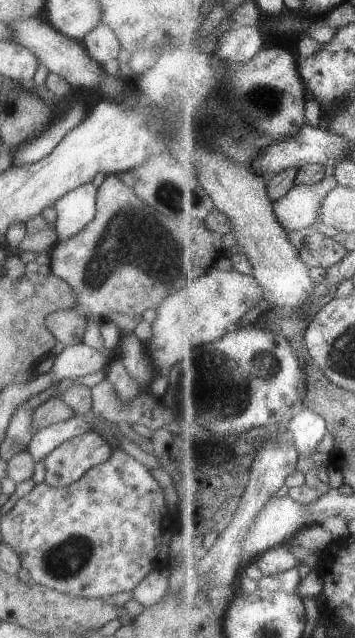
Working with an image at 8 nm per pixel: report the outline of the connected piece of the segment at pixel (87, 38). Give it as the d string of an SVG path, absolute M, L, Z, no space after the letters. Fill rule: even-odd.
M99 23L88 31L82 37L81 44L86 49L88 56L100 66L112 59L117 59L118 51L121 50L115 32L104 23Z

